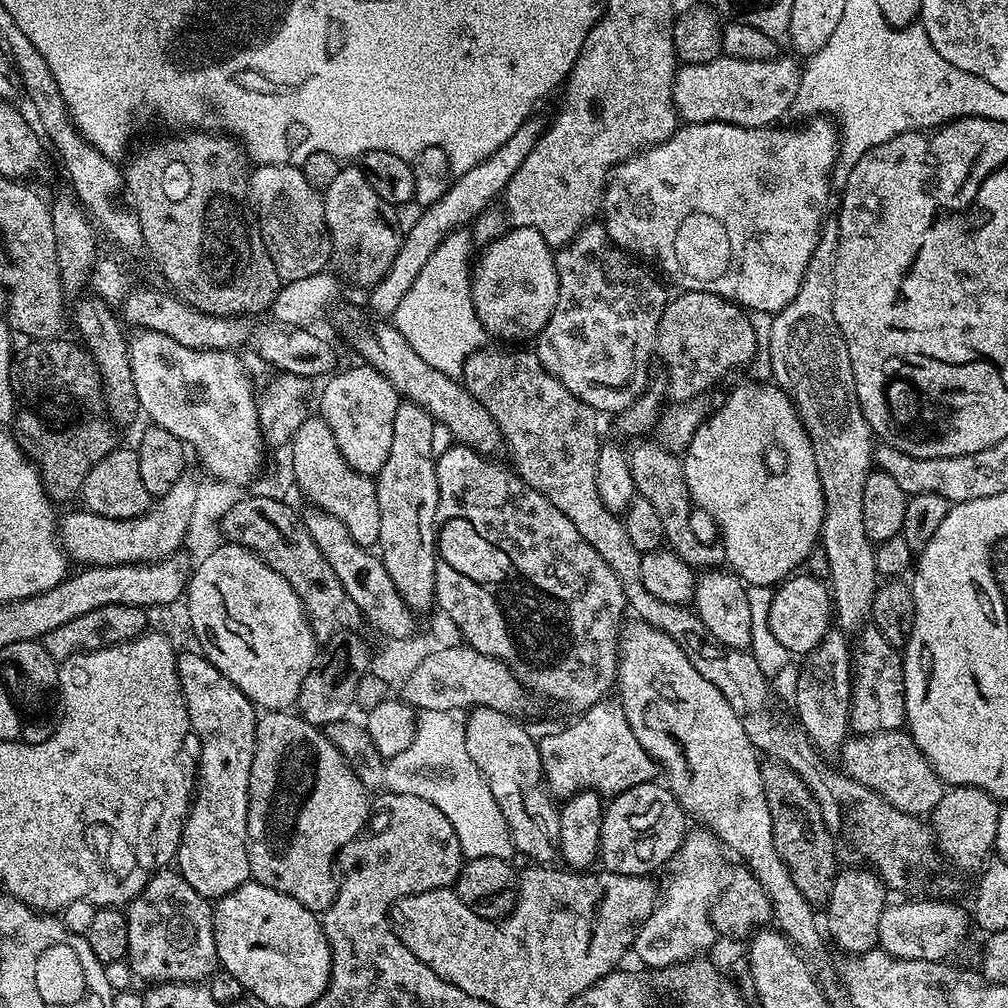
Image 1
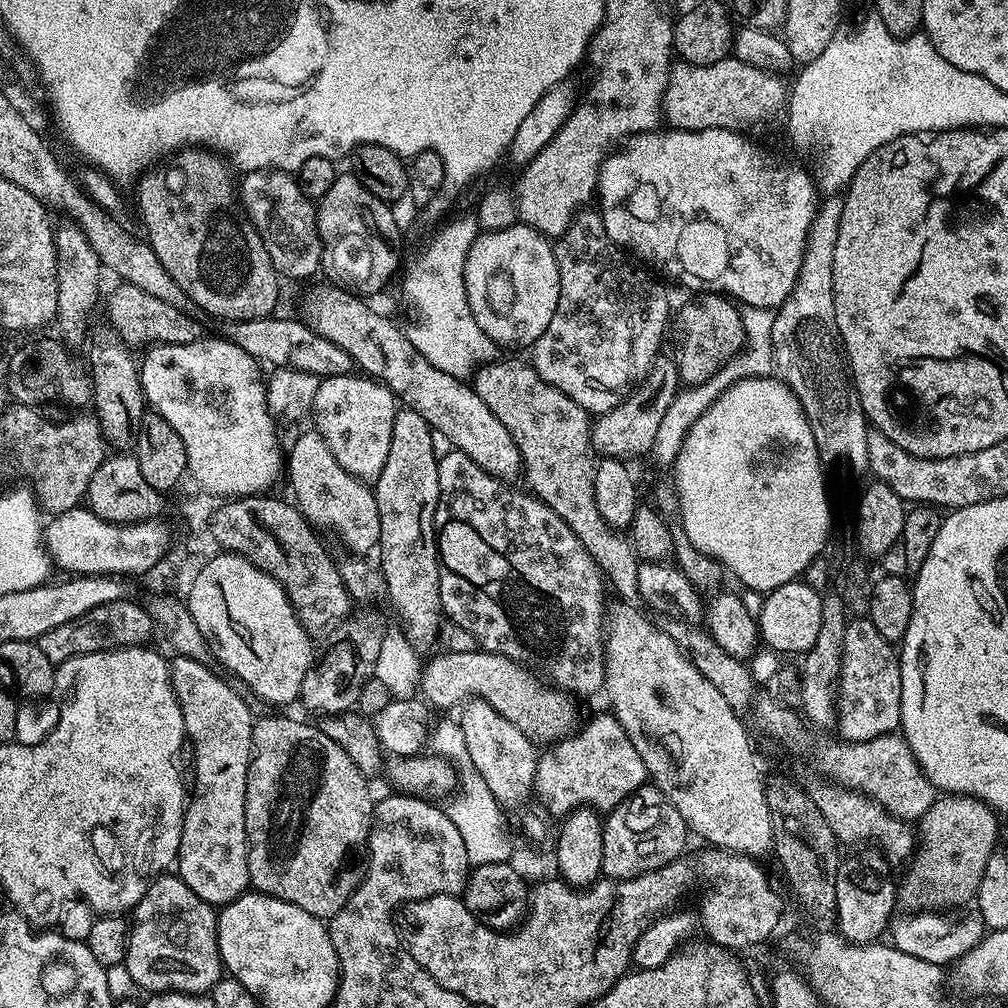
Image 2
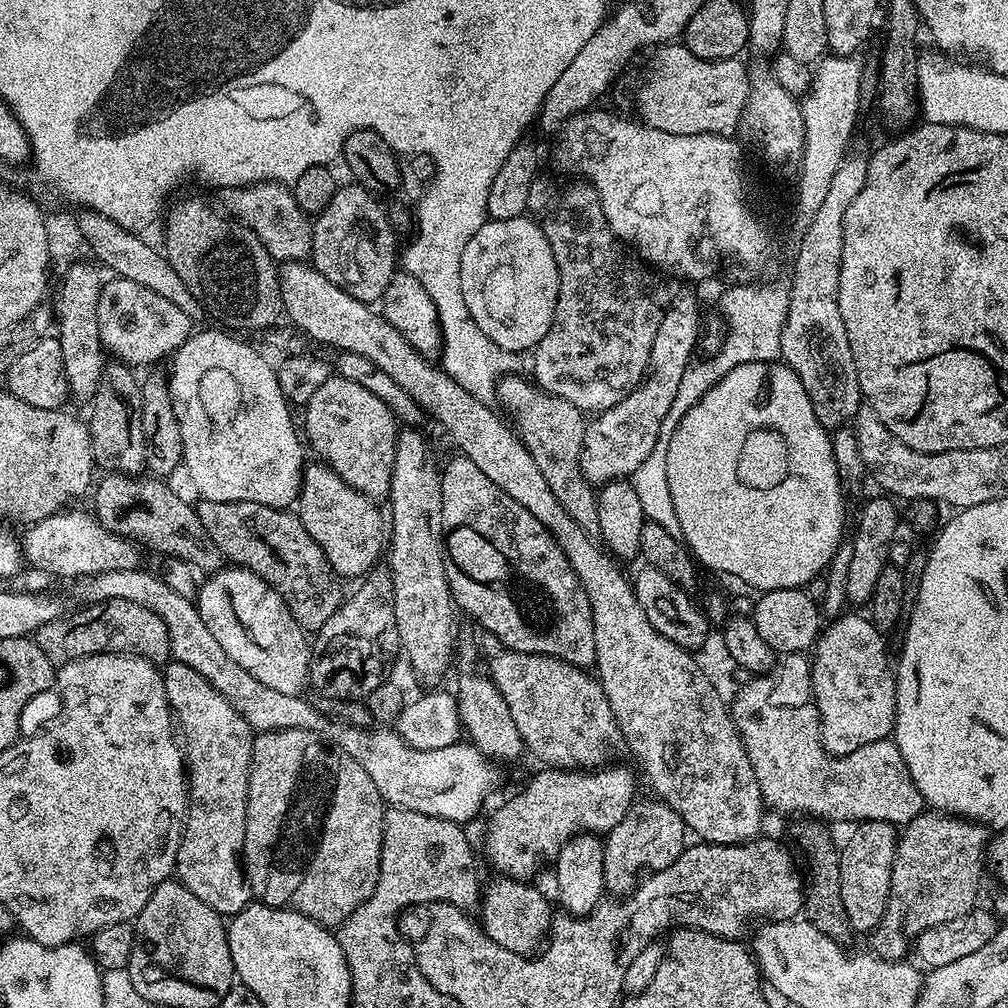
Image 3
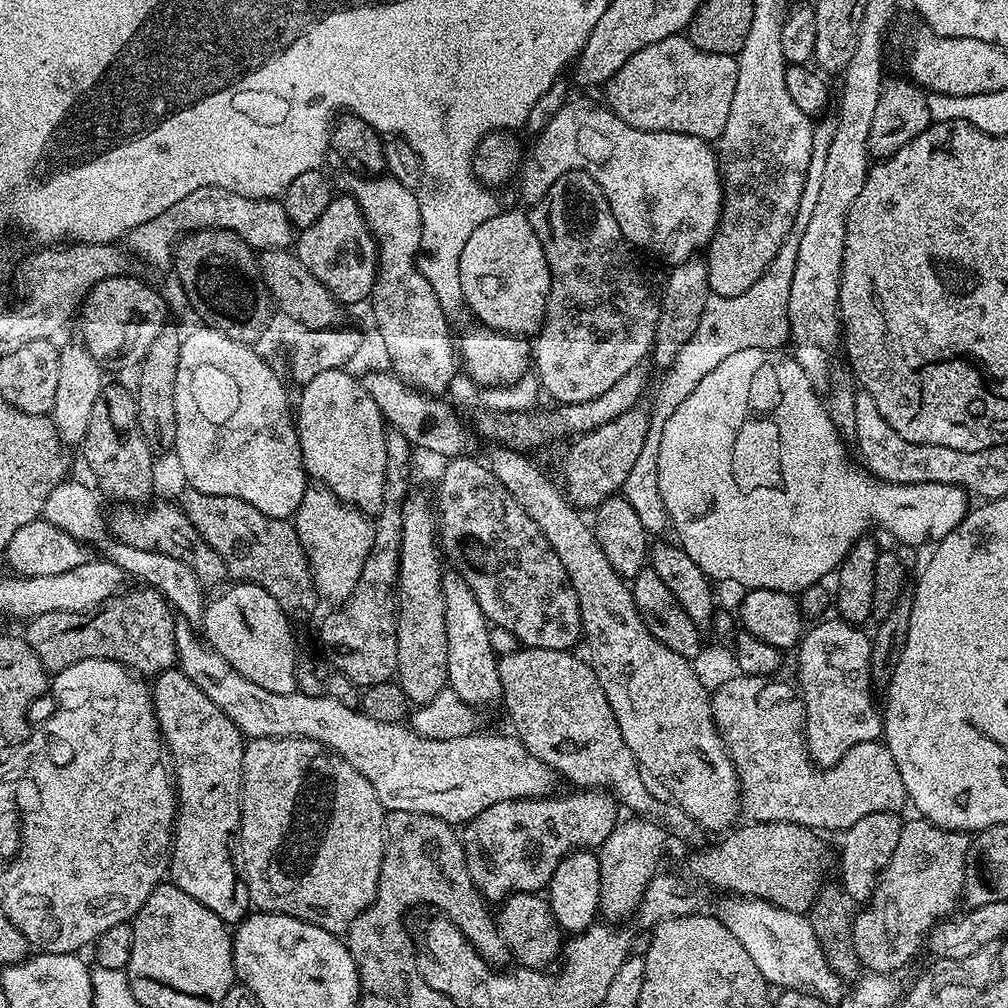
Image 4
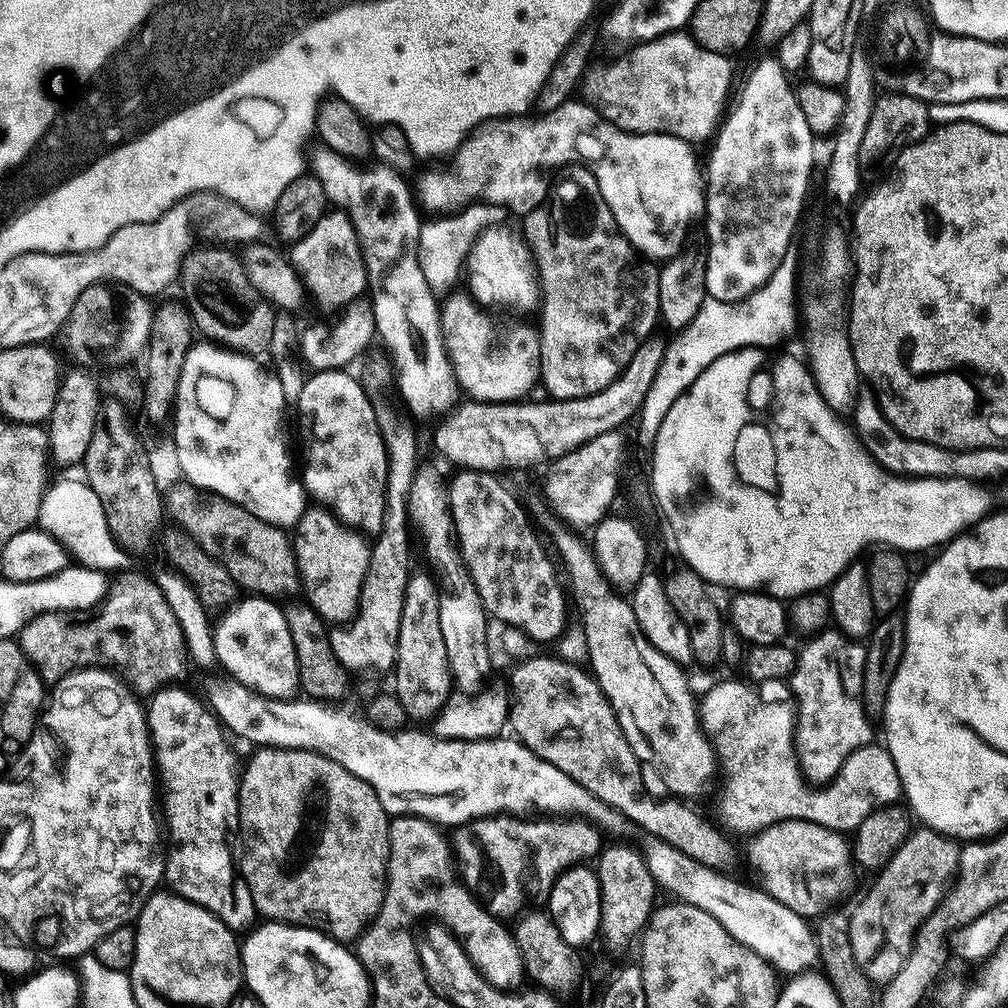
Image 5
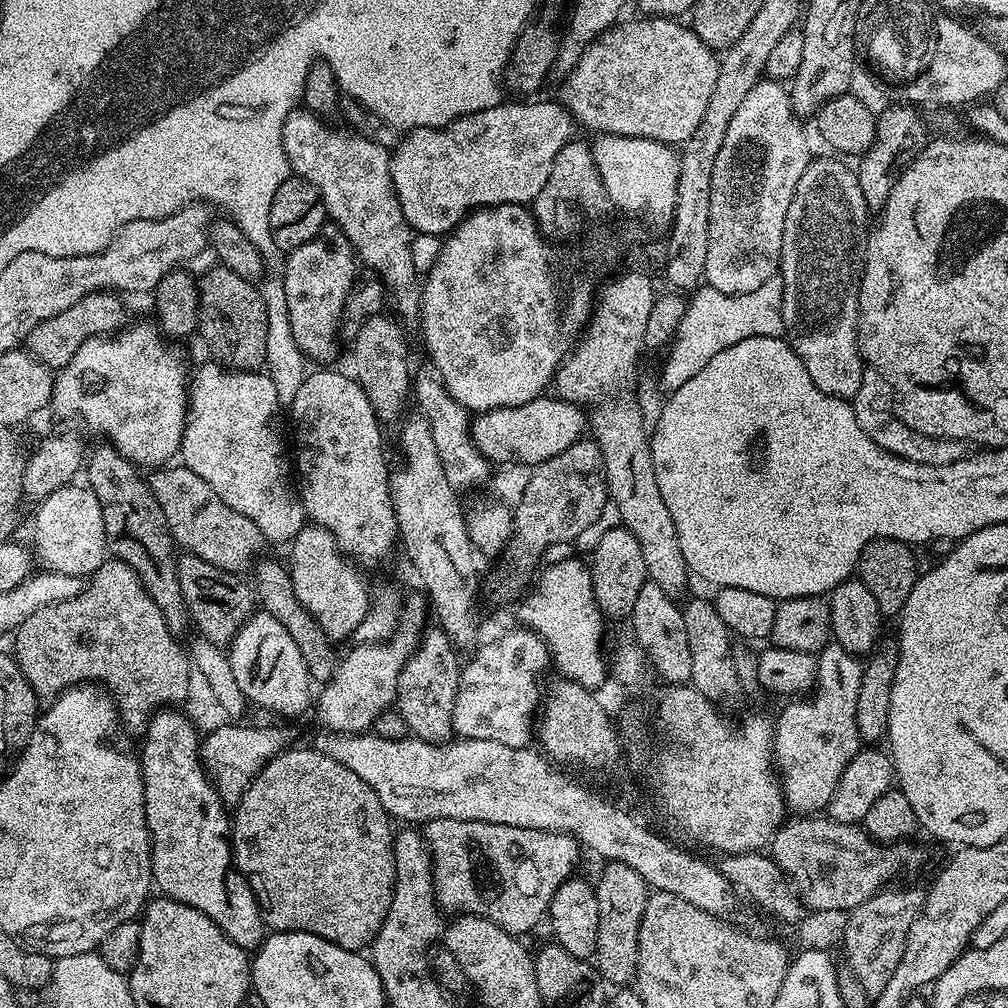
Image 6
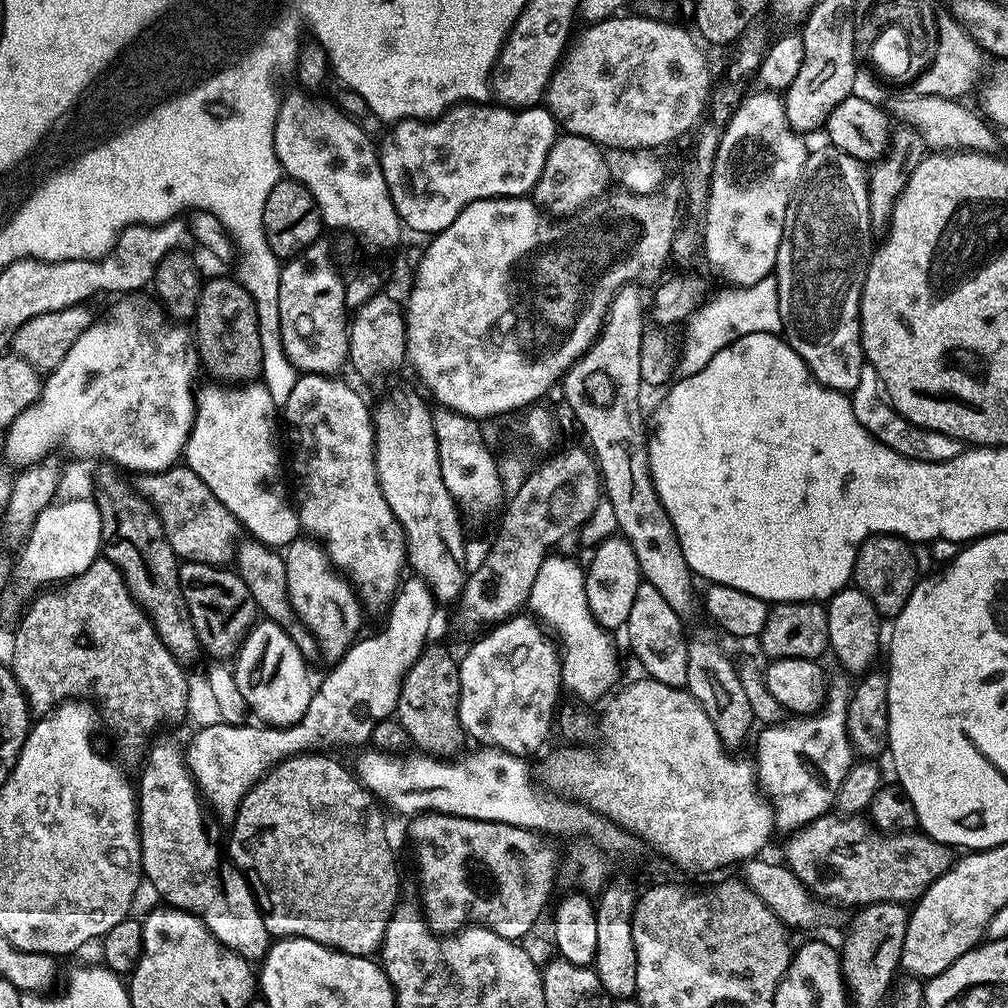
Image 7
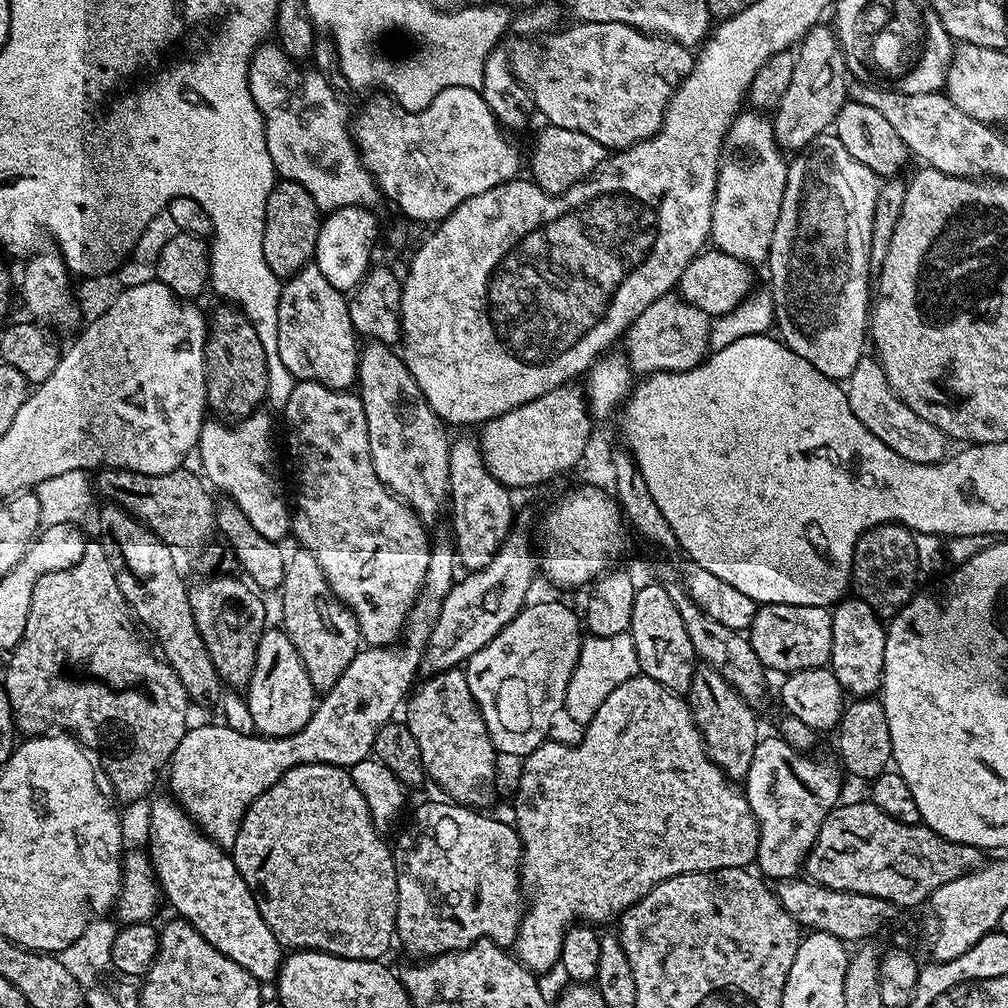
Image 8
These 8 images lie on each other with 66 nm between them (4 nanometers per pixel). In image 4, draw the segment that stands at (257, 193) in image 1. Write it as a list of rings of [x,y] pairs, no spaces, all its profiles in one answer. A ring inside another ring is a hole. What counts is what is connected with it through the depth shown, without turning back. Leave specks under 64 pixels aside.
[[[198,186],[186,198],[174,202],[170,210],[142,222],[132,229],[132,248],[152,268],[164,268],[173,263],[174,249],[185,234],[202,228],[221,228],[238,234],[253,250],[287,249],[294,240],[294,229],[279,199],[255,200],[222,186]]]

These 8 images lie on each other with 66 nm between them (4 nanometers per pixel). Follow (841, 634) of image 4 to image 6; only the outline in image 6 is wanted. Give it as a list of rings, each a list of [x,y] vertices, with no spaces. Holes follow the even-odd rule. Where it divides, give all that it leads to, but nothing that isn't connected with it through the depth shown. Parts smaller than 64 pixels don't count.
[[[829,642],[816,656],[816,686],[810,695],[785,703],[784,713],[775,717],[772,760],[785,805],[793,813],[816,814],[819,808],[827,809],[846,766],[861,751],[855,710],[862,676],[861,661],[841,644]]]

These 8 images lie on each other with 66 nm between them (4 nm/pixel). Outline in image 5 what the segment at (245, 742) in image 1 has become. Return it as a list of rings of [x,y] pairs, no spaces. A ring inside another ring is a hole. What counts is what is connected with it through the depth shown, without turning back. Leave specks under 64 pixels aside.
[[[169,686],[160,688],[159,691],[153,692],[146,704],[146,715],[148,718],[148,734],[152,737],[152,754],[154,757],[154,767],[158,777],[158,788],[162,793],[162,820],[166,825],[166,836],[172,839],[172,849],[167,849],[166,859],[164,861],[164,880],[167,887],[176,895],[186,898],[190,902],[194,902],[198,906],[202,906],[206,910],[210,910],[210,914],[214,914],[223,922],[223,924],[232,929],[233,932],[240,934],[245,930],[251,929],[257,923],[258,913],[254,906],[254,898],[250,894],[250,890],[246,886],[246,882],[238,875],[237,865],[234,863],[234,852],[228,849],[228,820],[235,821],[240,815],[240,797],[238,795],[238,768],[235,768],[235,760],[231,748],[228,746],[229,737],[226,735],[225,729],[219,720],[216,719],[215,712],[208,707],[203,699],[200,700],[192,692],[180,688],[184,686]]]

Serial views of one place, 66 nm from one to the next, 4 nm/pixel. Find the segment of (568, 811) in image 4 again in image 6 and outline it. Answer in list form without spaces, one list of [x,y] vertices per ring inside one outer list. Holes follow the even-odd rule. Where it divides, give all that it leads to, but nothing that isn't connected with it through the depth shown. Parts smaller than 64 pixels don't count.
[[[434,818],[427,821],[422,828],[424,840],[428,843],[428,850],[432,854],[432,890],[436,893],[436,902],[441,909],[444,908],[452,914],[462,914],[462,886],[466,884],[468,874],[468,844],[476,846],[476,836],[484,836],[484,854],[494,858],[496,866],[500,866],[502,860],[524,860],[524,934],[531,933],[536,928],[536,923],[545,919],[548,911],[548,903],[558,890],[558,886],[573,875],[576,863],[580,860],[582,844],[575,836],[566,832],[543,832],[533,828],[519,828],[518,826],[506,826],[505,824],[487,824],[477,820],[459,820],[458,818]]]

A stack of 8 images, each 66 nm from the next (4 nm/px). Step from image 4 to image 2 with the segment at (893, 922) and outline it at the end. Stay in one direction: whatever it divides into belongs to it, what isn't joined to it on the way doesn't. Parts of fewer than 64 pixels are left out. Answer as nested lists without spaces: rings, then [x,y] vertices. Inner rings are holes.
[[[937,795],[930,810],[926,810],[918,822],[915,851],[903,869],[904,881],[901,879],[898,884],[899,907],[919,914],[943,913],[971,905],[977,899],[986,864],[998,848],[996,835],[1000,832],[1000,824],[996,819],[998,816],[993,809],[972,796]]]

